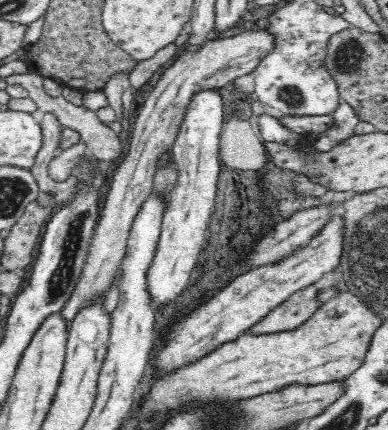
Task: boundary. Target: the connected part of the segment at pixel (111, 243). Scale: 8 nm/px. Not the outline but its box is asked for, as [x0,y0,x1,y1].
[62,27,276,326]

